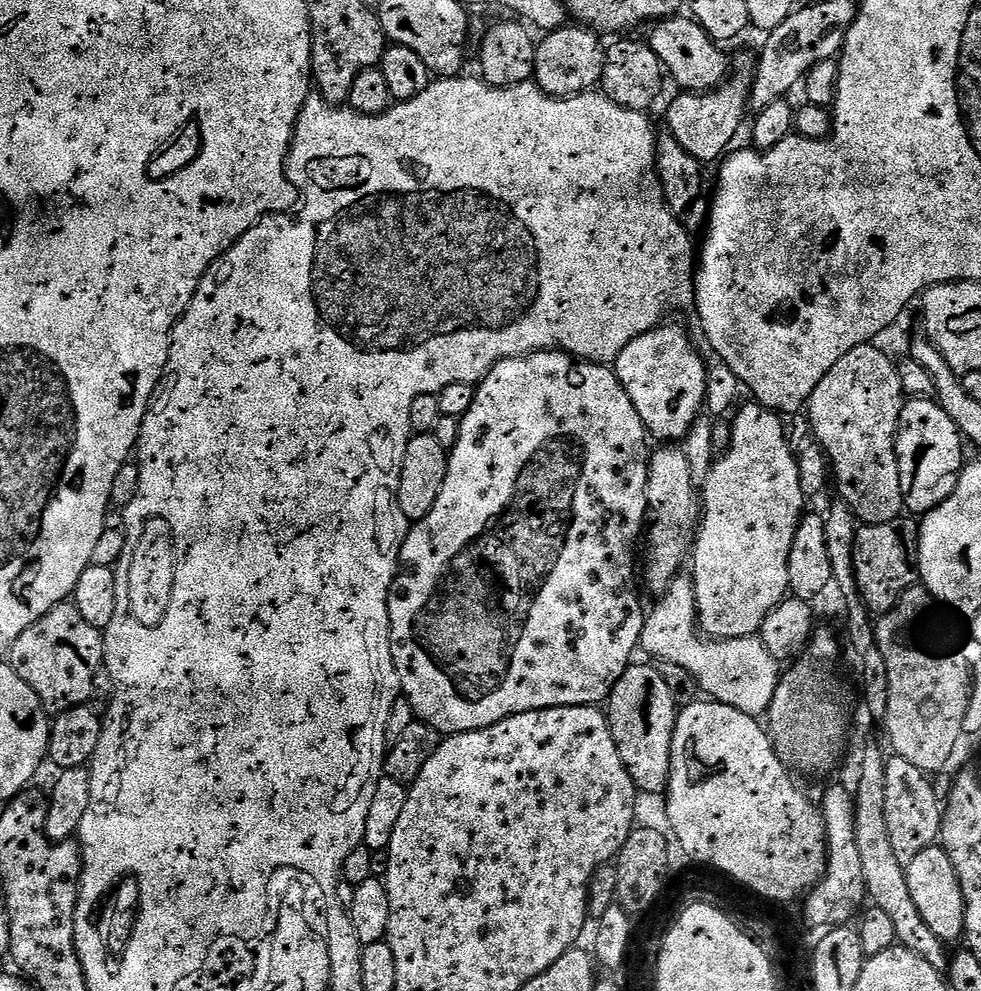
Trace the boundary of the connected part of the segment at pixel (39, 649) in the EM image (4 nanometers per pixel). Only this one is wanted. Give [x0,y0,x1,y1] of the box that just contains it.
[10,602,104,714]

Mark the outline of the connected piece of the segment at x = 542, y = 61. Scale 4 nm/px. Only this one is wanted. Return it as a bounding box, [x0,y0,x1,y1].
[534,26,606,96]

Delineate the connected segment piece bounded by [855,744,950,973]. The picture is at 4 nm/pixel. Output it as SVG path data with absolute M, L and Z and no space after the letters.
M872 744L860 756L860 796L855 797L856 801L856 841L860 847L862 854L862 866L864 867L864 877L866 878L866 886L868 887L867 899L871 901L877 908L881 908L885 914L894 922L894 934L896 935L896 943L906 950L914 950L914 954L918 954L918 958L926 958L926 962L930 962L930 966L934 966L934 970L947 973L950 963L949 945L942 938L938 938L938 934L934 934L934 930L930 930L930 926L926 926L926 918L922 918L922 914L918 914L918 906L914 903L914 897L910 894L910 886L908 885L908 874L906 865L898 862L898 854L894 854L894 846L890 843L890 830L886 830L886 752L883 752L878 745Z

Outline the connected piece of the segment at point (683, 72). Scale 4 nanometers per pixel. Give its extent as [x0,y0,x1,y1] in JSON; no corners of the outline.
[646,14,730,92]

